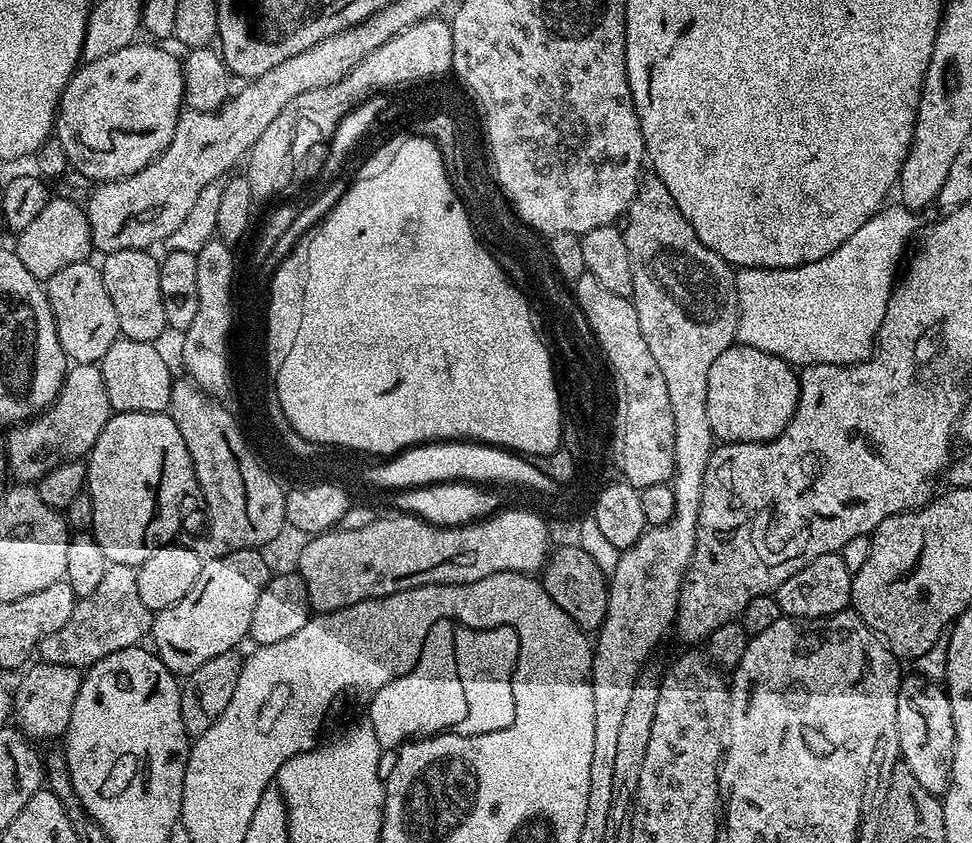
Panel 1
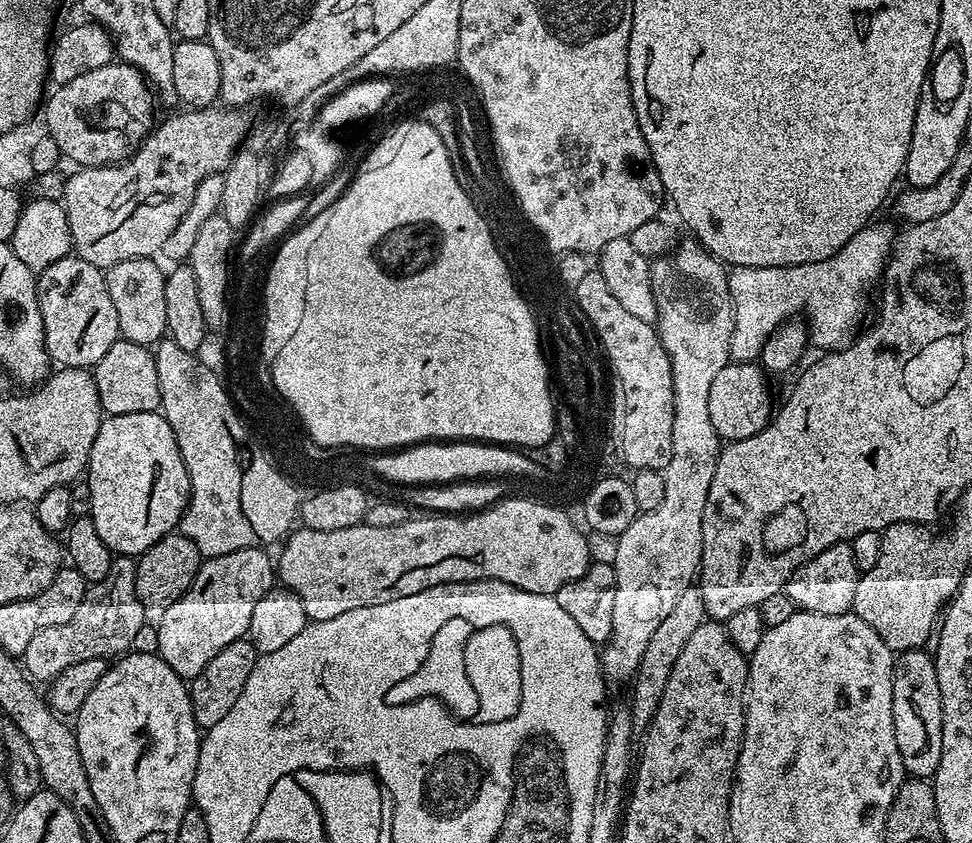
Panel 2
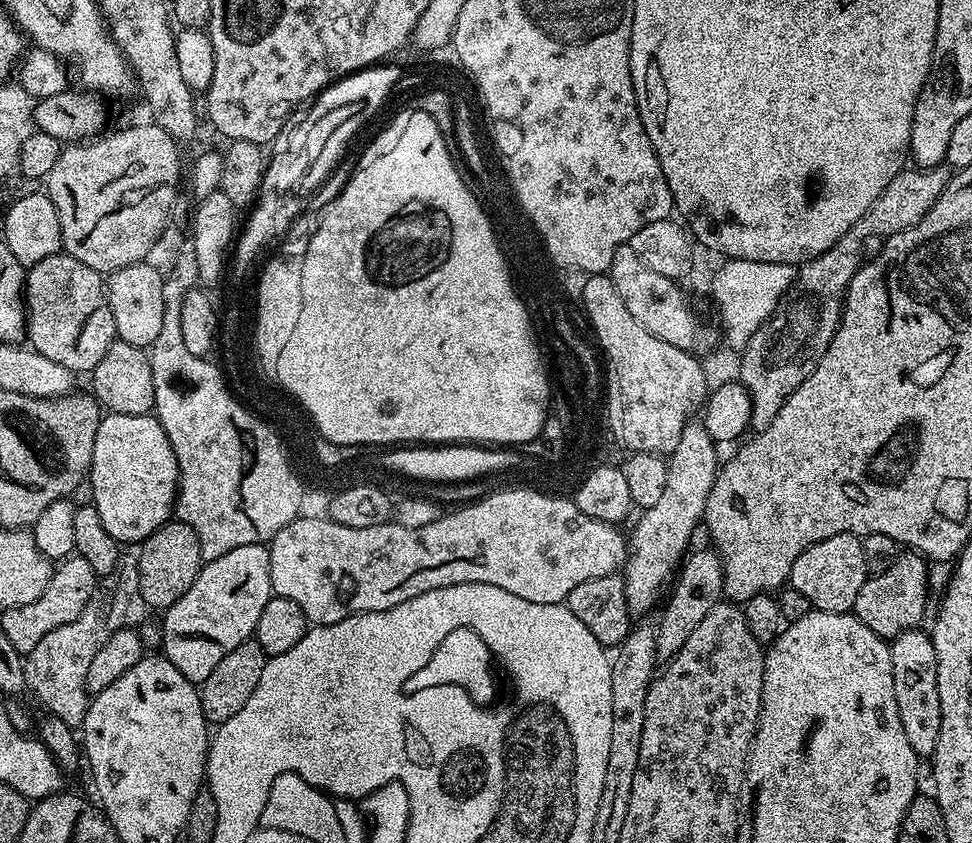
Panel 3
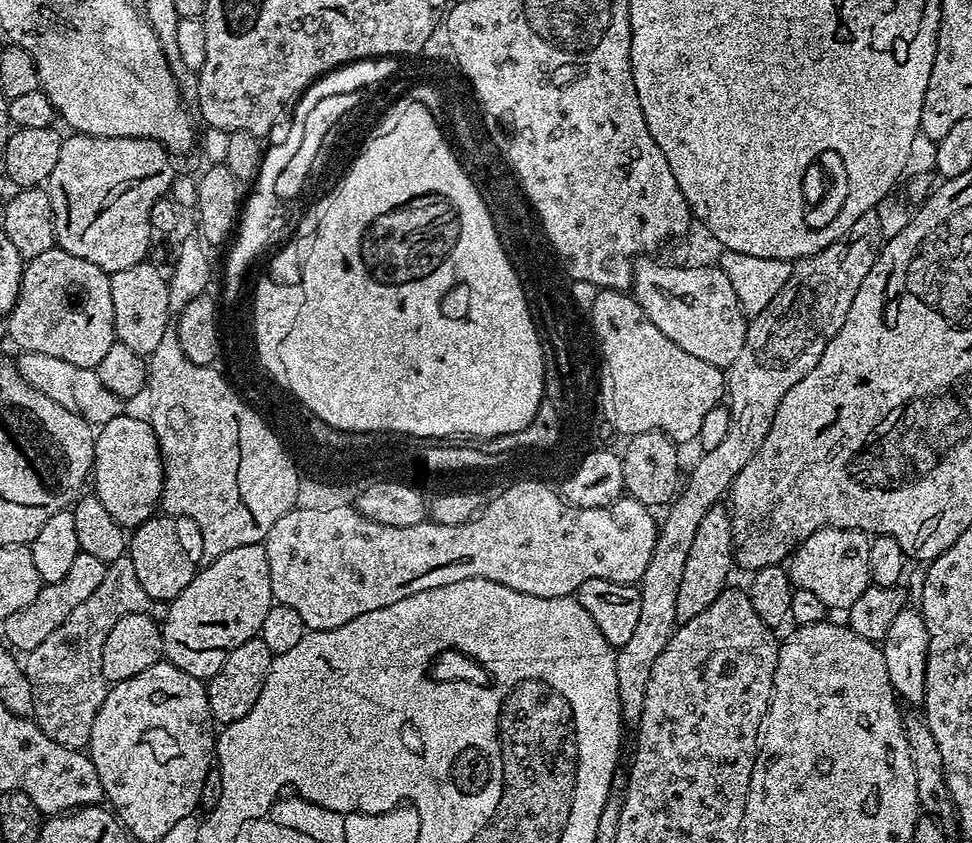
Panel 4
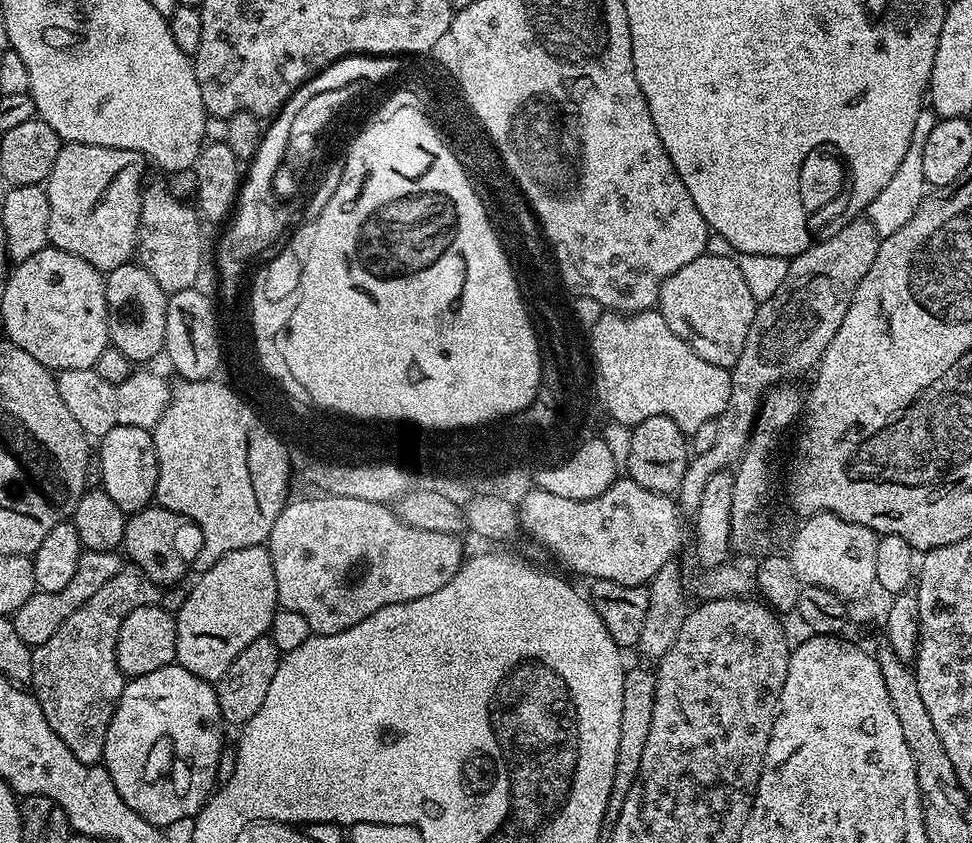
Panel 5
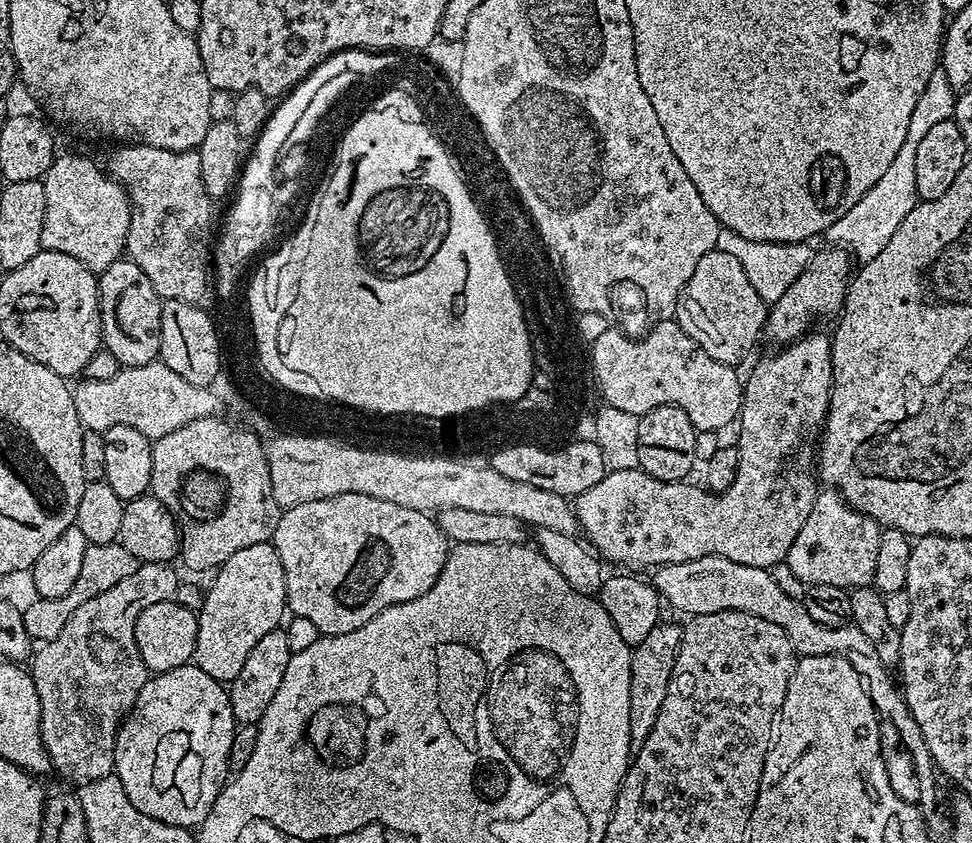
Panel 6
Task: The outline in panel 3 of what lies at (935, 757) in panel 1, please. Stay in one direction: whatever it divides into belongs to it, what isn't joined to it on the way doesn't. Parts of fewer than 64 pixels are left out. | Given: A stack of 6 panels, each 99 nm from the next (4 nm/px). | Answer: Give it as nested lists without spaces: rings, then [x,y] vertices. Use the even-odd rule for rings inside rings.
[[[911,628],[902,634],[891,637],[892,673],[894,674],[894,698],[898,702],[898,710],[902,718],[902,730],[906,730],[906,738],[915,750],[917,757],[931,758],[938,746],[938,730],[942,726],[942,710],[938,706],[938,670],[934,642],[927,631]]]

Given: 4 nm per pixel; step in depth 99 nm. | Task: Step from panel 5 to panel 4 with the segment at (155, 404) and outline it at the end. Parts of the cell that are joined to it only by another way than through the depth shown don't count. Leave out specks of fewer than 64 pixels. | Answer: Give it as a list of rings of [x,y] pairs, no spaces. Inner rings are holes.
[[[21,351],[19,355],[15,357],[14,363],[24,381],[34,386],[38,394],[46,394],[46,398],[58,402],[58,406],[66,406],[66,410],[79,414],[87,424],[99,426],[121,415],[121,400],[110,394],[106,386],[102,386],[95,368],[79,368],[70,362],[62,362],[62,358],[50,358],[50,354]]]

